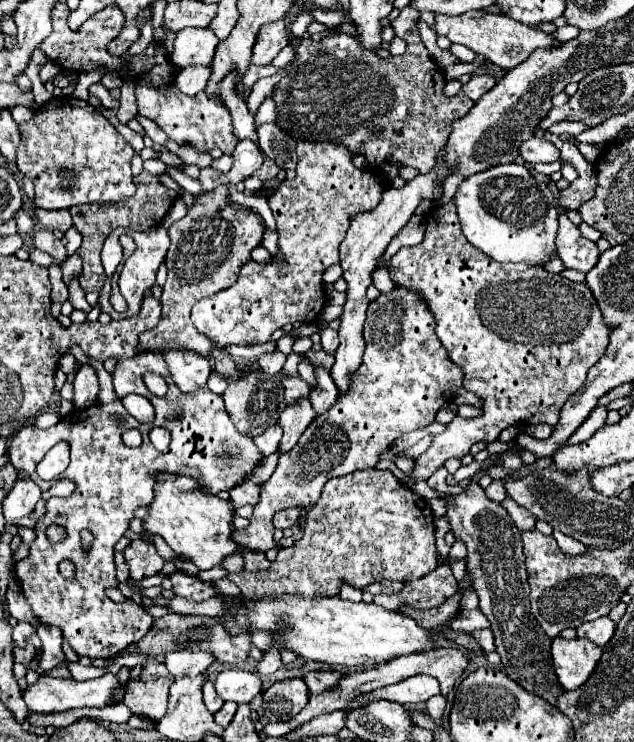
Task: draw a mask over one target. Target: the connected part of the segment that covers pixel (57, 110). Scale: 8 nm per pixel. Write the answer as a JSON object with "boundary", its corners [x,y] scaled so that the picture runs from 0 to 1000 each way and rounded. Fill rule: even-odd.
{"boundary":[[[88,129],[79,140],[60,146],[44,164],[32,167],[32,197],[25,208],[28,229],[54,245],[54,275],[69,283],[98,283],[120,275],[183,275],[208,267],[215,251],[205,235],[205,216],[211,199],[192,186],[192,181],[164,159],[148,143],[117,129]]]}

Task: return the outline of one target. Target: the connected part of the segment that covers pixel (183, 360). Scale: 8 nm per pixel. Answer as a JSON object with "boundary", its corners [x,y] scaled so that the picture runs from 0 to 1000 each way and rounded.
{"boundary":[[[262,472],[259,485],[284,528],[300,531],[325,520],[325,512],[331,507],[331,491],[322,480],[303,477],[297,472]]]}

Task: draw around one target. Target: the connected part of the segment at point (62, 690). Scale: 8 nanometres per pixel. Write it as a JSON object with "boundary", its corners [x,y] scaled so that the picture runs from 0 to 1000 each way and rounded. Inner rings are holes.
{"boundary":[[[69,908],[60,914],[57,922],[44,925],[44,930],[35,935],[35,941],[38,941],[44,957],[60,960],[60,962],[107,960],[117,954],[164,954],[174,949],[177,935],[183,933],[183,925],[189,925],[189,916],[180,908],[164,908],[158,914],[132,916],[132,919],[123,919],[117,914],[82,914],[76,908]]]}

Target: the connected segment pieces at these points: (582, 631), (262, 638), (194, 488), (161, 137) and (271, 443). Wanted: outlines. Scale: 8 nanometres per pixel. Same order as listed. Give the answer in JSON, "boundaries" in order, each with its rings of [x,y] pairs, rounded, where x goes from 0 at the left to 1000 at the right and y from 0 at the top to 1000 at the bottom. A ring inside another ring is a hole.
{"boundaries":[[[[953,830],[953,833],[921,838],[918,844],[912,844],[912,857],[927,860],[931,865],[937,865],[943,871],[953,871],[965,860],[968,846],[972,846],[972,841],[959,830]]],[[[405,849],[401,850],[394,857],[399,868],[409,873],[413,880],[424,876],[429,867],[429,860],[423,850]]],[[[256,639],[249,647],[252,650],[246,650],[243,658],[237,693],[224,701],[227,712],[237,720],[252,720],[281,749],[297,752],[303,760],[312,763],[312,768],[331,768],[338,763],[350,763],[356,749],[366,749],[379,741],[379,736],[366,728],[366,717],[369,717],[366,677],[325,666],[300,644]]],[[[215,155],[215,162],[222,167],[227,175],[230,175],[232,182],[240,187],[240,190],[248,195],[257,195],[263,190],[263,182],[249,171],[246,166],[240,162]]],[[[435,571],[435,574],[426,574],[416,585],[404,588],[401,596],[404,596],[407,606],[410,606],[410,609],[416,612],[416,617],[420,617],[420,615],[426,615],[426,612],[435,609],[442,590],[445,590],[445,577]]]]}

